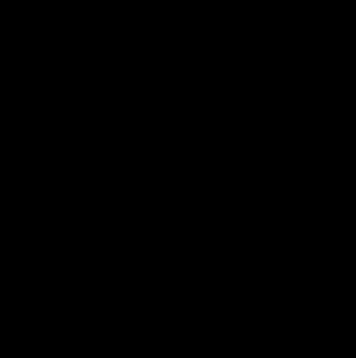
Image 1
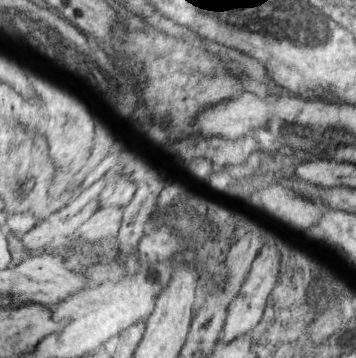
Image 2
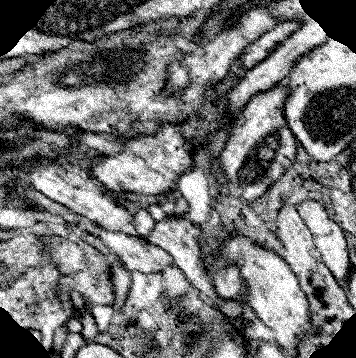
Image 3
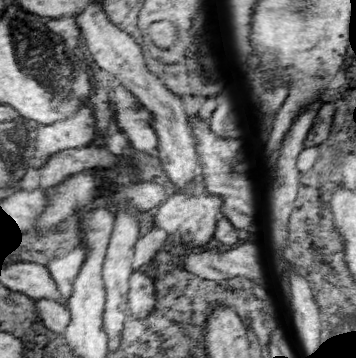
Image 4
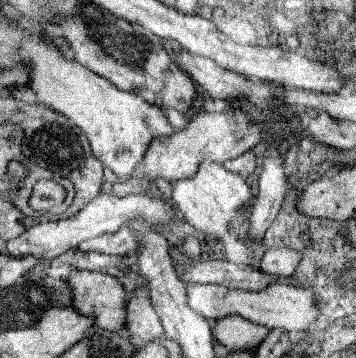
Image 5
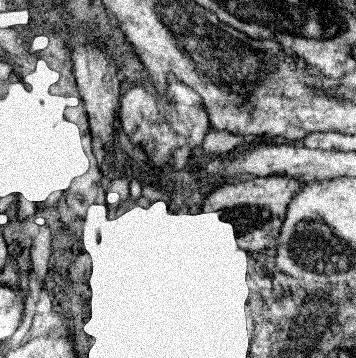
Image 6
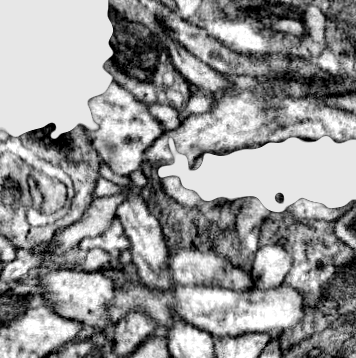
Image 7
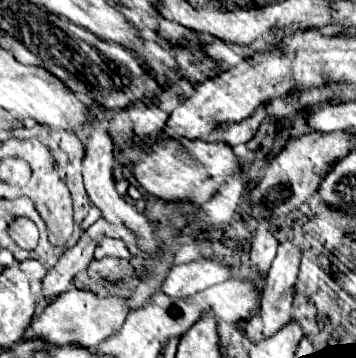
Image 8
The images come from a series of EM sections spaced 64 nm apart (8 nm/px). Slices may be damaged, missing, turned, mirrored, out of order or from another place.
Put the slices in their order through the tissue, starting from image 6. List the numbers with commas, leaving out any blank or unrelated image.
6, 3, 2, 8, 7, 5, 4

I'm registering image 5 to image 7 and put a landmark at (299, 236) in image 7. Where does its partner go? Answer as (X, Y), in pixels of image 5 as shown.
(299, 240)

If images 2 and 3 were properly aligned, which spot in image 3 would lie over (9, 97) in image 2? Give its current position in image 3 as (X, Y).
(7, 282)

